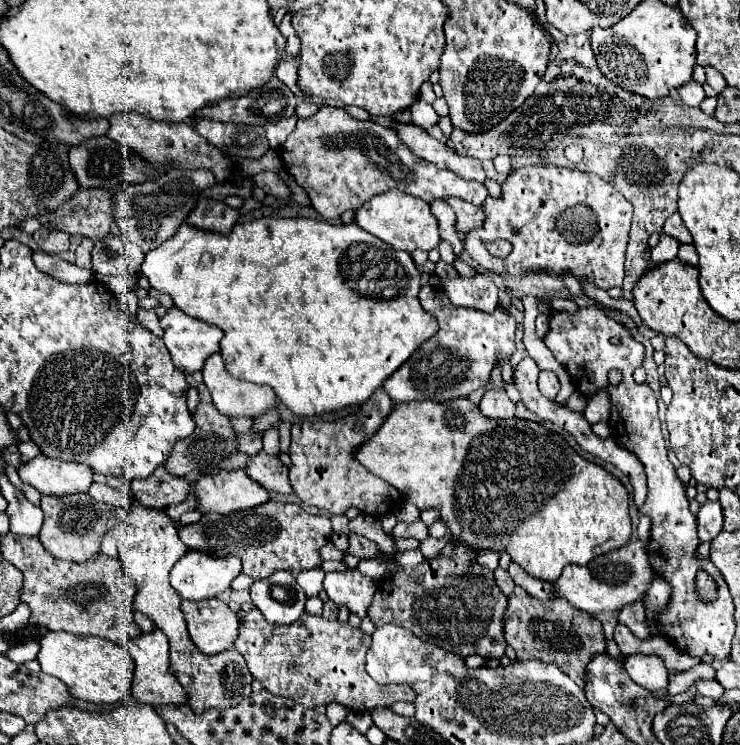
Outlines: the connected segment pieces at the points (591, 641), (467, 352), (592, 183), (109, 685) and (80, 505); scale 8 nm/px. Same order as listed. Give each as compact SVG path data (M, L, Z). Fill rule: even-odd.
M516 586L508 596L508 608L504 612L504 636L506 642L516 650L518 660L540 660L556 664L566 672L580 688L584 688L586 664L594 654L606 652L602 624L588 612L578 612L566 600L554 598L540 602L532 598L524 588Z
M430 284L422 286L420 300L428 312L436 314L440 328L384 382L384 390L394 402L446 402L454 398L468 398L478 388L486 386L486 382L482 382L482 374L490 372L500 360L510 358L516 350L516 322L500 308L496 312L480 312L474 308L454 306L444 290L434 290Z
M524 166L524 168L520 168L520 170L514 170L512 174L510 174L510 178L502 184L502 198L486 198L486 202L484 202L484 214L486 214L486 222L484 222L484 226L482 228L478 228L478 230L474 230L474 232L468 232L466 234L466 240L464 240L464 248L466 248L466 252L482 266L482 268L486 268L486 270L492 270L492 272L498 272L498 274L502 274L502 276L506 276L506 278L510 278L510 276L520 276L520 272L526 272L528 268L548 268L548 270L552 270L552 272L556 272L558 276L562 274L562 270L564 268L568 268L568 270L572 270L574 272L574 276L578 278L578 280L582 280L582 278L588 278L588 264L592 264L592 268L608 268L608 278L616 278L616 284L618 284L618 278L622 280L624 278L624 252L626 252L626 244L628 244L628 232L630 232L630 222L632 222L632 204L610 184L610 182L606 182L606 180L602 180L600 176L596 176L596 174L586 174L586 172L580 172L580 170L566 170L566 168L556 168L556 166ZM494 240L508 240L510 244L512 244L512 252L510 252L510 256L508 258L496 258L496 256L492 256L488 250L486 250L486 244L488 242L494 242Z
M46 632L40 644L42 648L38 654L38 662L42 666L42 672L62 680L74 698L92 704L114 704L130 696L134 660L126 646L104 638L76 636L70 632Z
M68 494L68 496L42 496L40 504L44 512L44 524L38 534L44 548L60 558L70 562L86 562L100 550L100 540L110 528L116 526L120 520L124 520L126 510L114 508L102 502L94 502L90 494Z

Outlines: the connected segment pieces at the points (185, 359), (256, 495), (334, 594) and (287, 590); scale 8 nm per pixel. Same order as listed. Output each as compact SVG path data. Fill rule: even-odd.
M176 306L160 318L160 326L164 328L164 344L178 370L190 374L202 370L206 358L220 350L222 330L180 312Z
M222 470L214 476L198 476L196 480L196 510L200 514L216 512L230 514L254 508L268 500L268 492L254 484L244 470Z
M358 568L328 572L323 580L323 588L336 606L346 606L350 614L356 614L358 618L366 618L366 610L376 592L374 580L360 574Z
M274 572L270 578L254 582L250 596L268 624L292 624L304 614L306 594L288 572Z

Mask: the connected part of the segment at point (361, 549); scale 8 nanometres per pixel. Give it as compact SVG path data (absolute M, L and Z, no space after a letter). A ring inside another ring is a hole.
M350 534L350 548L348 548L350 554L358 556L358 558L376 558L378 556L378 544L358 536L358 534Z

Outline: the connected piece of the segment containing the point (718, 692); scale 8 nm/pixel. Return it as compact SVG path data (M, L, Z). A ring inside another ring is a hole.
M696 680L696 688L700 696L708 696L712 700L718 700L724 694L724 688L716 680Z

